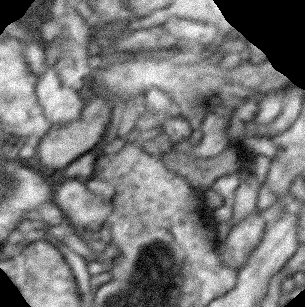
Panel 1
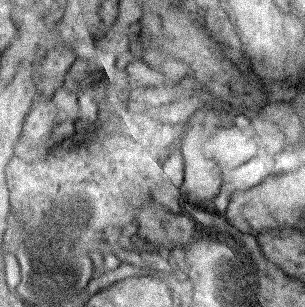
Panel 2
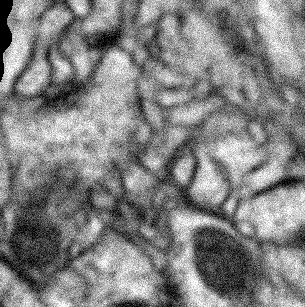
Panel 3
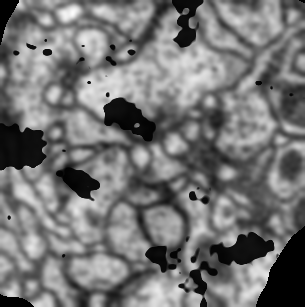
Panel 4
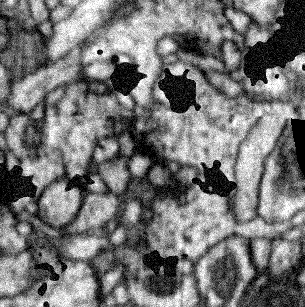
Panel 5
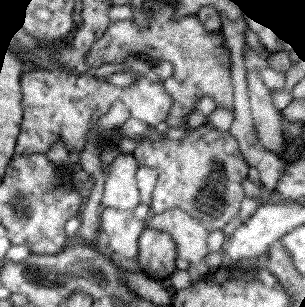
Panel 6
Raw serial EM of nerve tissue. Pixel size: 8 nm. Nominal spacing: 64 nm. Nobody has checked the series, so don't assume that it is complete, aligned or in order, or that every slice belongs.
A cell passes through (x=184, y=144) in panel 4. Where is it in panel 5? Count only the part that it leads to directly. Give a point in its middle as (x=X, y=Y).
(x=139, y=163)

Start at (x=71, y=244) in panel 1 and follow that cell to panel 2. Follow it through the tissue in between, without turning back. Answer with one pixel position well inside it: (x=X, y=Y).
(x=155, y=262)

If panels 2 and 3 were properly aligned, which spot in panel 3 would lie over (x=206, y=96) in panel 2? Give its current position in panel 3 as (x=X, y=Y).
(x=220, y=99)

